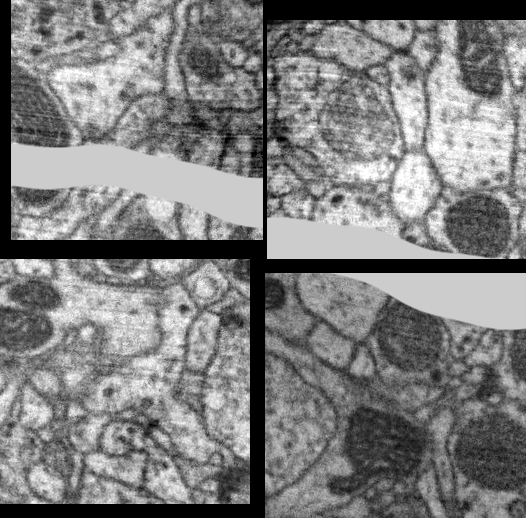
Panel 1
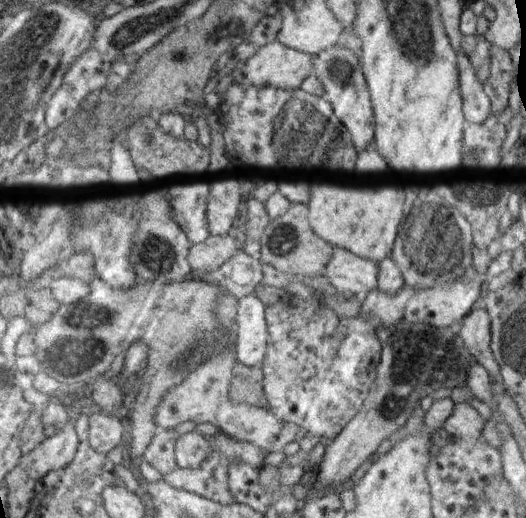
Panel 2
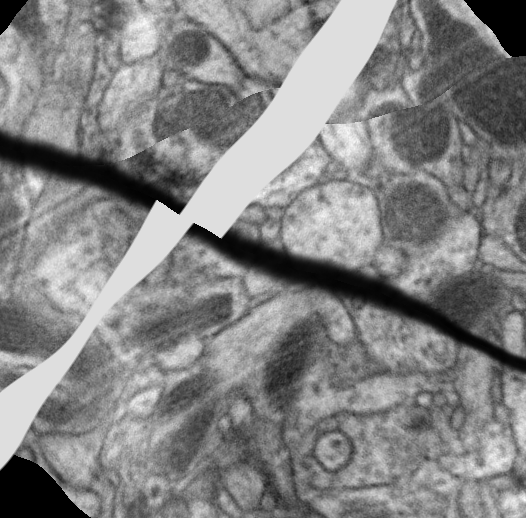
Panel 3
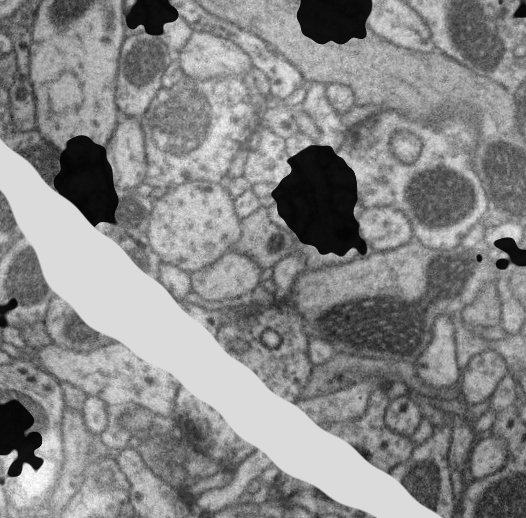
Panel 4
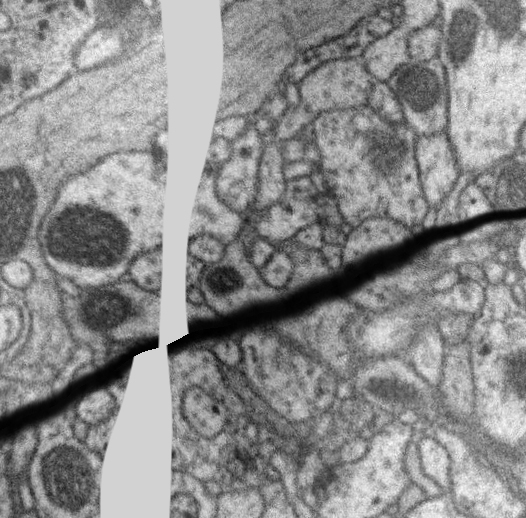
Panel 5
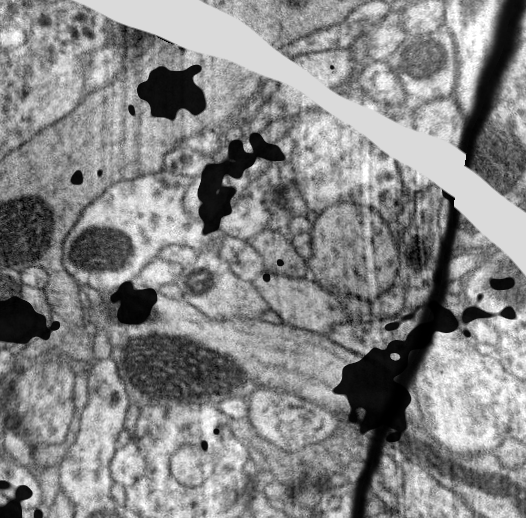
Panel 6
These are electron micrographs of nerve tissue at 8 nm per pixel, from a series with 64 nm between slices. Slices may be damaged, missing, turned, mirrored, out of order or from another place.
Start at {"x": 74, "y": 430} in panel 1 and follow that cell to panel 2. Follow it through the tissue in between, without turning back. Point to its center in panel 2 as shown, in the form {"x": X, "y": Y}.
{"x": 161, "y": 454}

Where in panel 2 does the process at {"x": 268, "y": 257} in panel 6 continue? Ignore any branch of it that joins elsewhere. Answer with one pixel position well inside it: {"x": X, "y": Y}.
{"x": 289, "y": 242}

